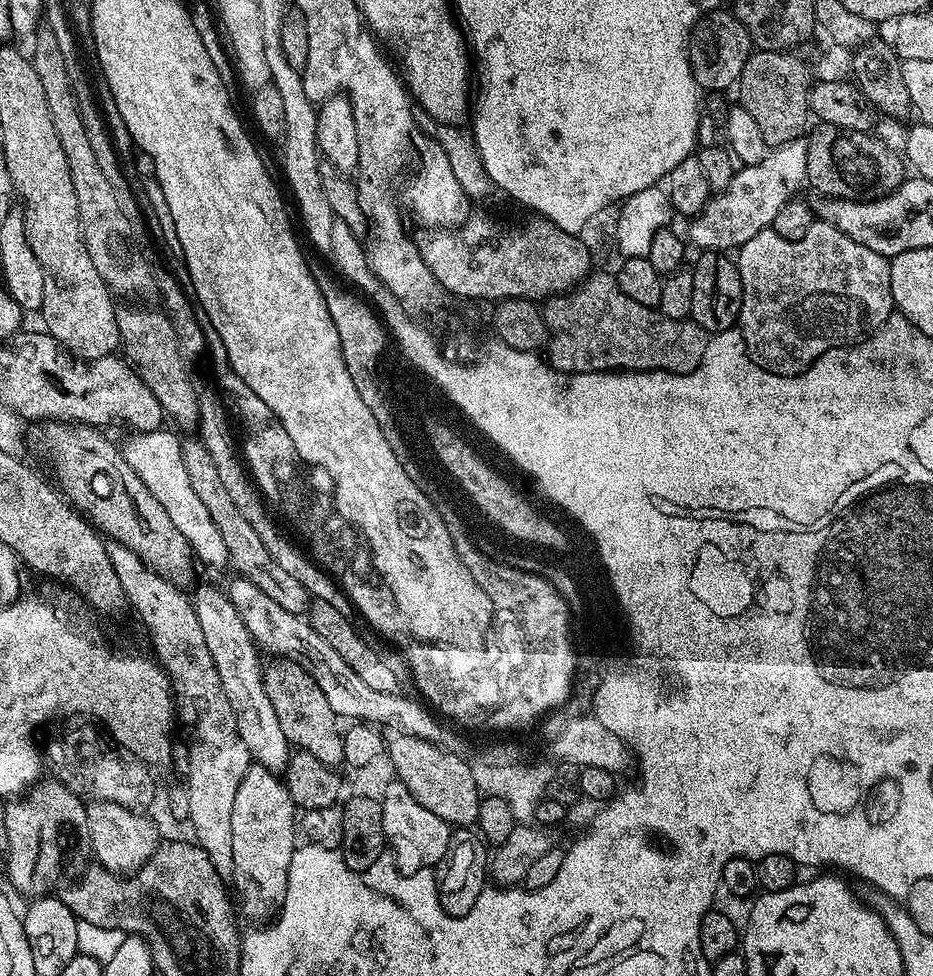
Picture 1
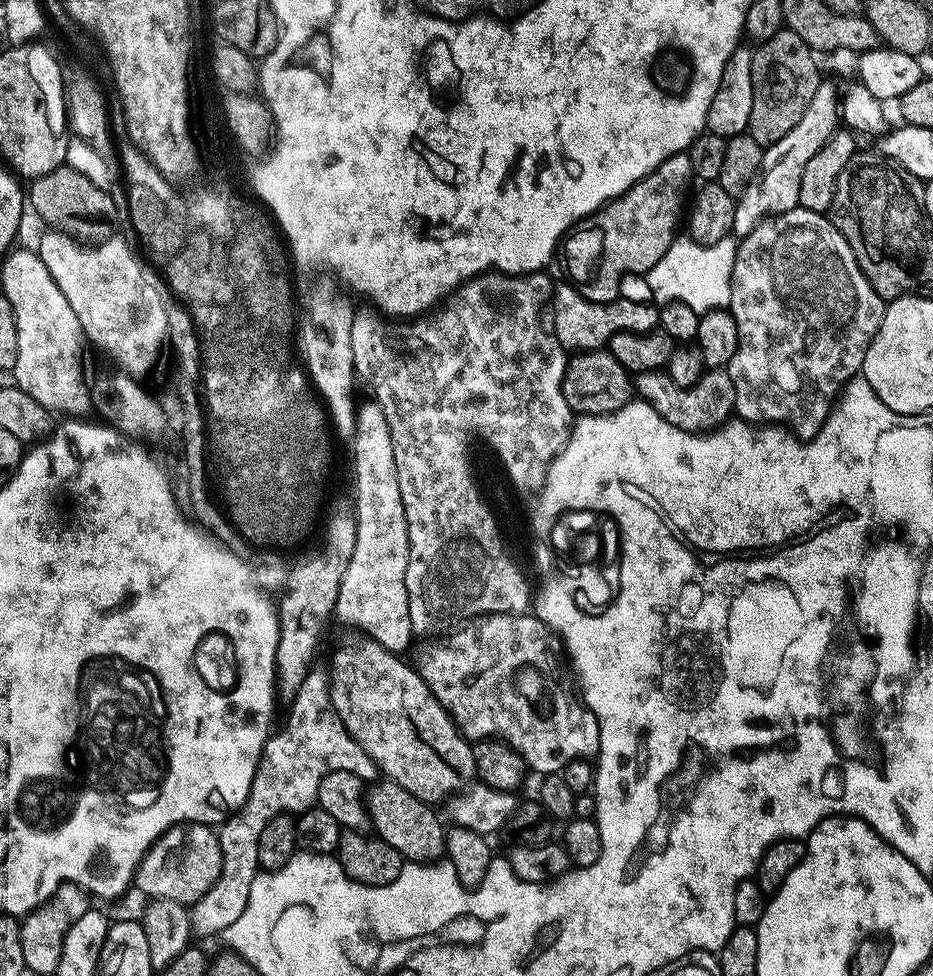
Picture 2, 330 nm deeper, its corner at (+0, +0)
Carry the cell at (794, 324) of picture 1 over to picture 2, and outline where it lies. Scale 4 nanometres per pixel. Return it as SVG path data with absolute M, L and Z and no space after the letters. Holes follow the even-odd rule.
M797 206L786 213L763 220L752 233L746 234L737 243L736 261L730 286L728 308L738 326L738 342L740 343L734 358L730 358L730 362L726 366L727 374L734 382L734 390L736 391L735 415L753 426L783 426L801 442L813 440L820 433L821 426L828 420L828 416L836 406L838 397L843 393L844 385L860 372L862 362L866 358L866 350L870 346L874 334L880 329L886 307L886 301L876 293L874 286L870 286L866 274L858 266L854 250L850 250L850 242L846 242L844 232L841 229L836 229L827 220L828 218L825 213Z

